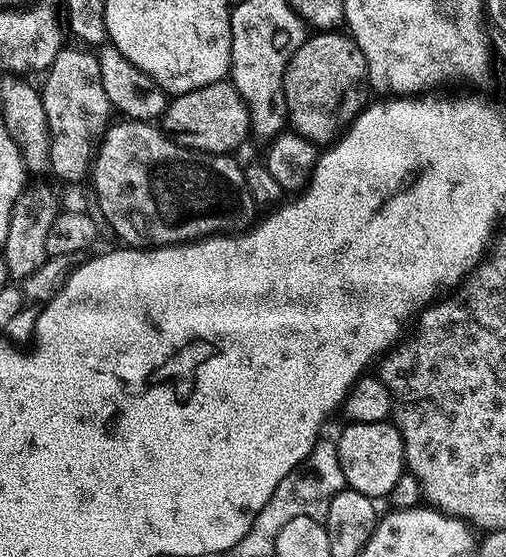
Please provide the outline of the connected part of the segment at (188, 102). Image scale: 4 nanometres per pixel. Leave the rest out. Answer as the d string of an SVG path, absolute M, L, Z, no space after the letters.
M224 80L205 84L193 92L176 94L170 99L167 111L161 119L162 129L177 136L178 141L192 150L204 150L207 154L230 155L252 133L251 113L235 86Z

